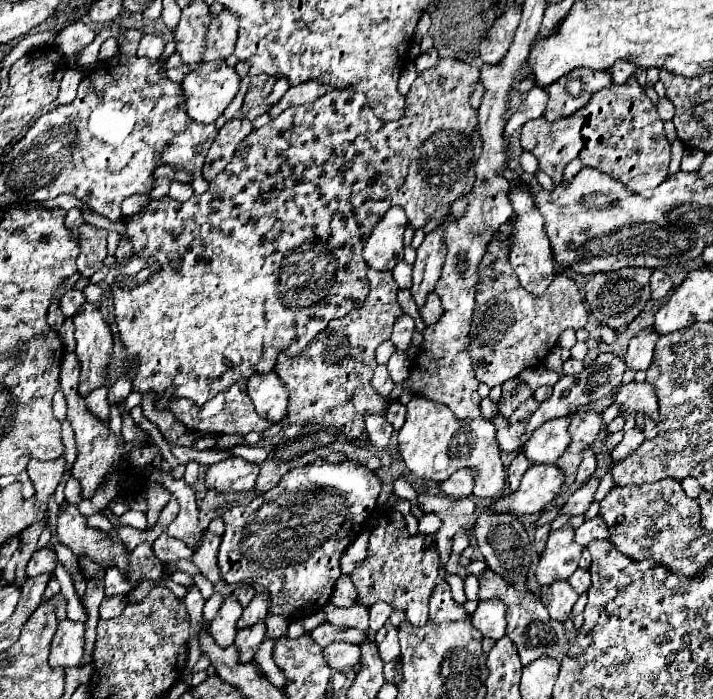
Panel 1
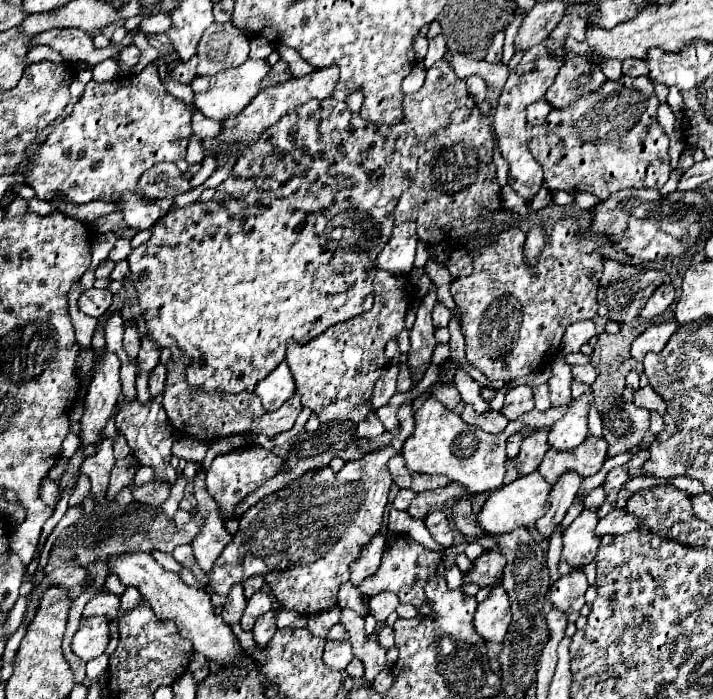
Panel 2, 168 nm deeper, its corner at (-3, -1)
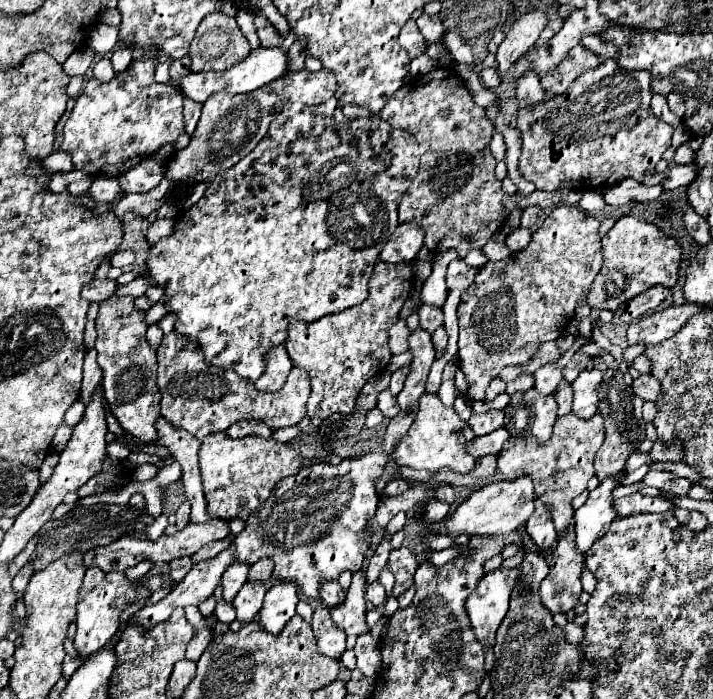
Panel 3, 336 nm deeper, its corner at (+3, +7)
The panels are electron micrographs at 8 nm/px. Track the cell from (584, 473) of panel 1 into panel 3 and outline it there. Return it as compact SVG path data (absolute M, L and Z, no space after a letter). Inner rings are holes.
M574 413L560 417L554 425L554 433L546 443L538 443L532 435L526 437L512 437L504 443L500 457L498 457L498 471L502 479L518 479L518 477L532 477L536 497L550 509L552 521L556 525L558 535L568 527L574 509L572 499L578 497L584 489L588 479L594 475L594 455L604 441L604 419L596 413L590 419L580 419Z

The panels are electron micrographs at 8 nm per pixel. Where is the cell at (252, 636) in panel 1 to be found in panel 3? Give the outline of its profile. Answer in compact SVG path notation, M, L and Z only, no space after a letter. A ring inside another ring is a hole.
M284 581L284 583L272 585L264 597L264 605L260 611L260 625L268 633L278 635L288 623L288 619L296 615L298 601L300 597L298 597L296 583Z

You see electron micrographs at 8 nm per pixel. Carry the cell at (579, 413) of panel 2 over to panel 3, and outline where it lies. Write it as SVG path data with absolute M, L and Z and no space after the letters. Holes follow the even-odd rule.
M586 369L576 377L576 381L572 383L572 389L574 389L572 413L586 419L598 411L600 383L602 383L602 371L600 369Z

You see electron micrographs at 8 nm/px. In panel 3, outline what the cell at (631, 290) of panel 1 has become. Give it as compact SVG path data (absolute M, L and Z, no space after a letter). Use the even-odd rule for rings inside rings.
M636 215L622 217L614 225L614 229L602 239L602 253L604 265L592 283L588 295L590 307L616 311L622 303L630 301L632 297L640 295L642 291L654 285L674 287L678 281L678 271L682 263L680 243L666 231L660 231L654 223L644 221L642 217Z

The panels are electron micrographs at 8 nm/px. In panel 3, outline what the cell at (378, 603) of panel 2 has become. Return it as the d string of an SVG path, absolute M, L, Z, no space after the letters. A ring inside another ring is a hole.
M374 581L374 583L370 583L368 587L366 587L366 599L372 603L372 605L382 605L386 599L388 599L388 595L386 595L386 591L384 591L384 587L382 587L382 583L380 581Z

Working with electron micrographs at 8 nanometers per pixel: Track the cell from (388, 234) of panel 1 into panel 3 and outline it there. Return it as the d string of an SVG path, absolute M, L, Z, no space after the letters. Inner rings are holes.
M402 223L384 245L380 259L386 263L410 263L424 245L424 231L416 223Z

